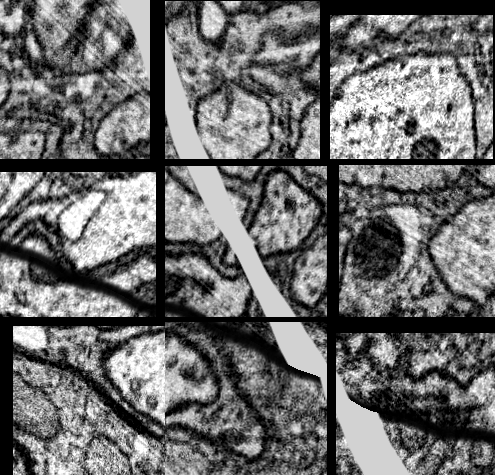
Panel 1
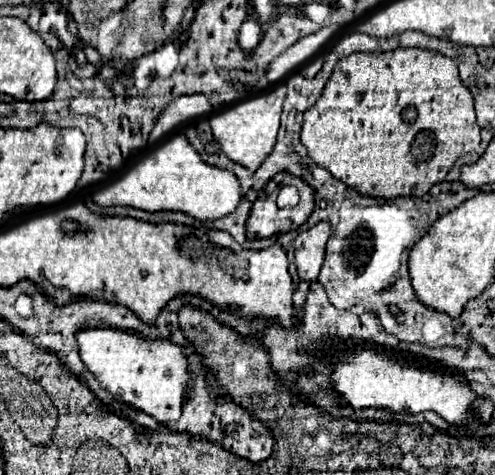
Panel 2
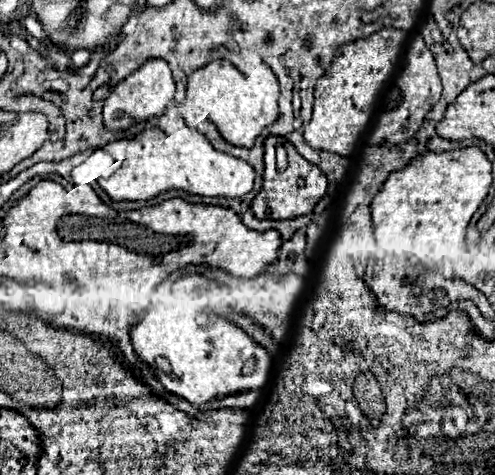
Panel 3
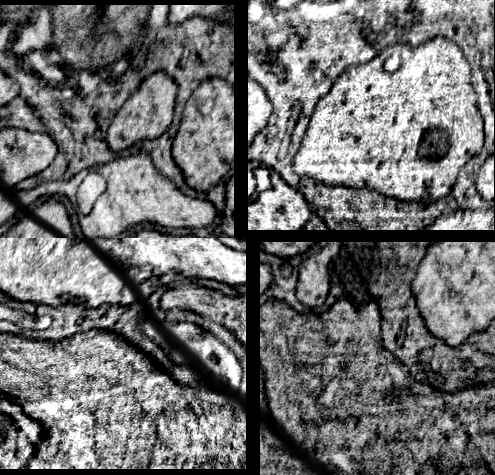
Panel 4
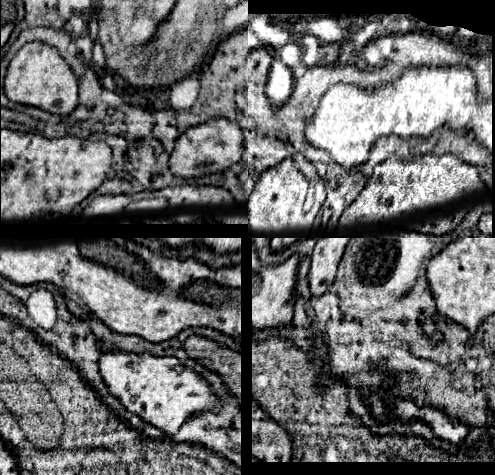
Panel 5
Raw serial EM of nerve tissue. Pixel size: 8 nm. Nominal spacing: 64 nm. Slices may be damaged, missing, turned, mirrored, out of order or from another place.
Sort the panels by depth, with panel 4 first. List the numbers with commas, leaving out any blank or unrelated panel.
4, 3, 1, 5, 2

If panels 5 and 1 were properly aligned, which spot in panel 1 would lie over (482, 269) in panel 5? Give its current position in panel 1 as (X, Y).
(483, 245)

